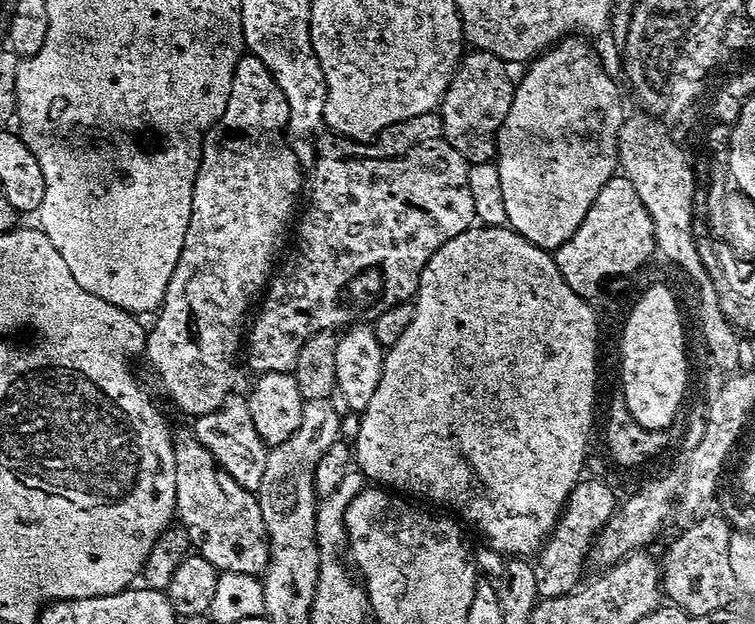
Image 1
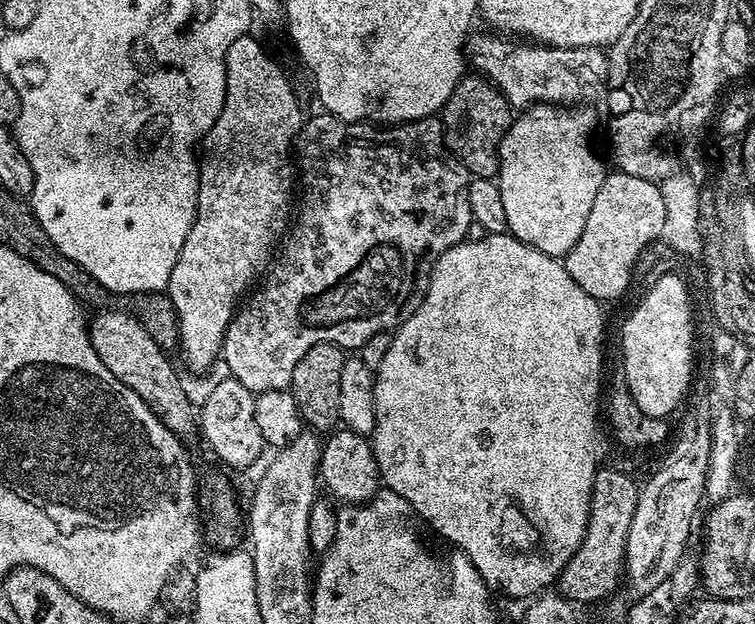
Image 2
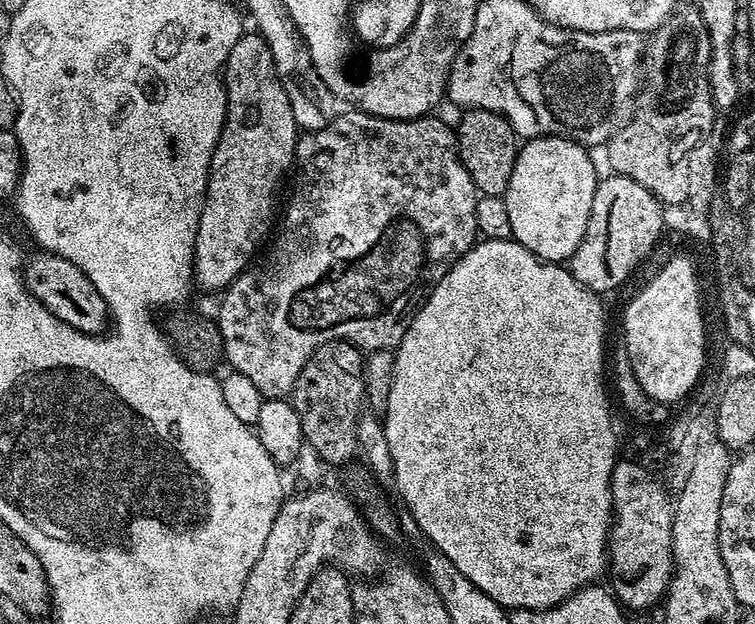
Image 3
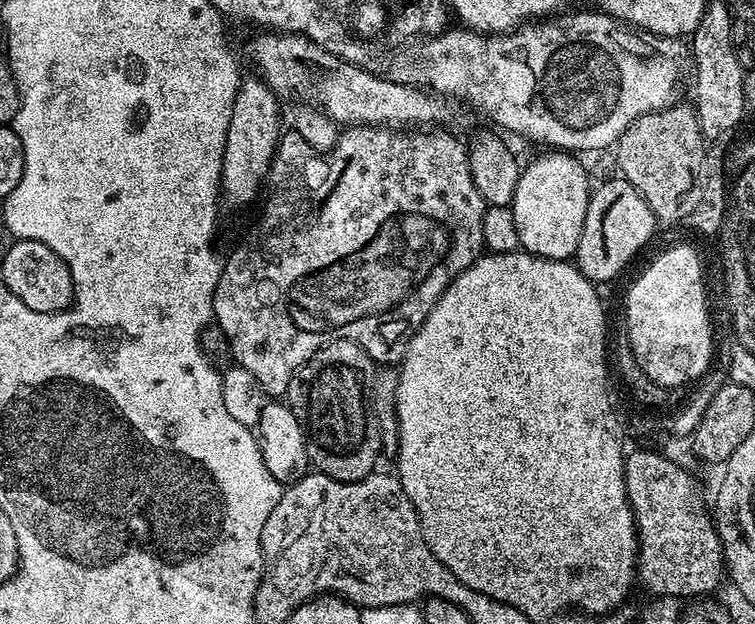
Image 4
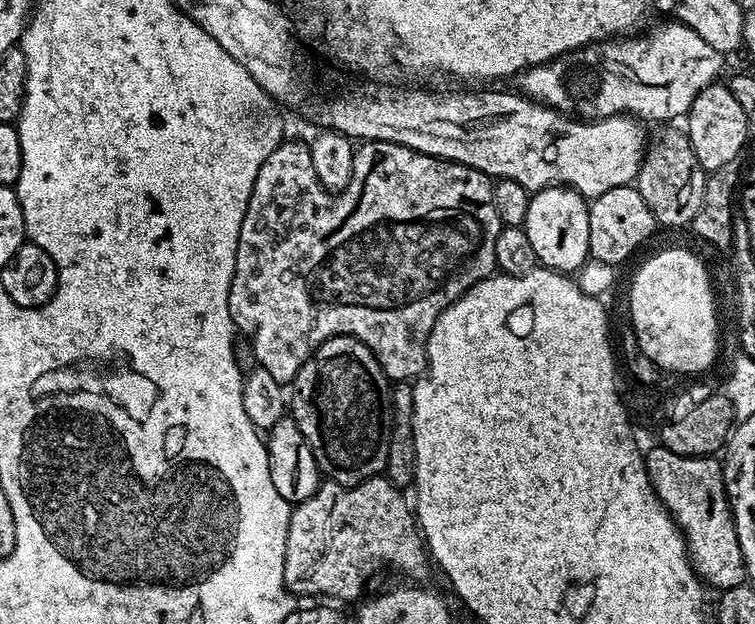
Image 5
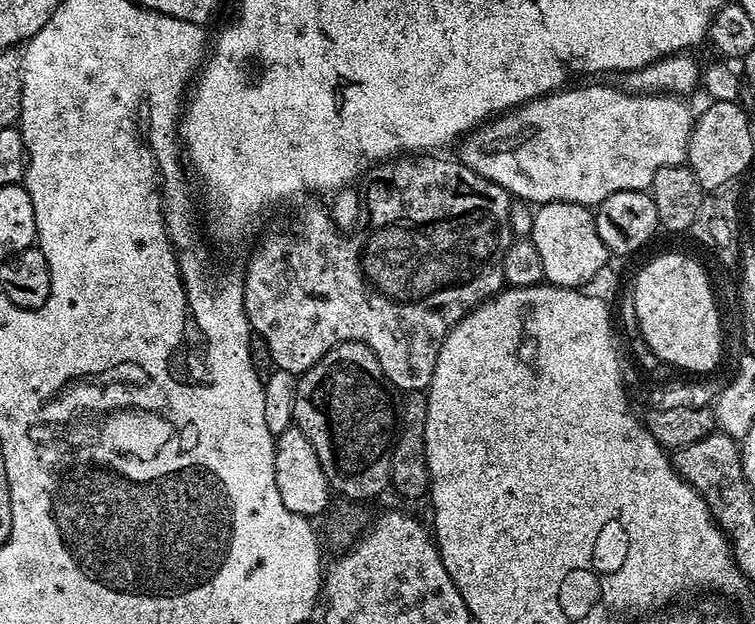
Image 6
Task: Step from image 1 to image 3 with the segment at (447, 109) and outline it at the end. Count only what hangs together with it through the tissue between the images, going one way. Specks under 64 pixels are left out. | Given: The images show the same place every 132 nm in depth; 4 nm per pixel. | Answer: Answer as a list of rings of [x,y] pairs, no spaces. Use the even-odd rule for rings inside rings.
[[[469,108],[461,116],[464,117],[460,125],[455,125],[454,131],[462,166],[466,166],[480,196],[503,196],[510,186],[510,174],[514,174],[516,165],[518,137],[515,130],[508,125],[506,118],[490,110]]]

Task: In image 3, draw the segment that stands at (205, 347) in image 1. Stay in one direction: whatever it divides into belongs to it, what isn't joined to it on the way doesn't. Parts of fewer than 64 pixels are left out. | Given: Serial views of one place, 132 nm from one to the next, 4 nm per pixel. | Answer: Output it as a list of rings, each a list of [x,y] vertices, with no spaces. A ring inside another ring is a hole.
[[[245,31],[238,42],[234,42],[228,61],[224,63],[222,79],[226,85],[228,106],[222,113],[224,125],[216,148],[212,151],[208,189],[200,211],[192,263],[195,283],[199,287],[201,284],[208,292],[217,291],[216,293],[237,280],[241,272],[253,263],[252,255],[263,242],[264,235],[272,224],[272,203],[276,200],[276,187],[279,186],[284,171],[293,167],[298,137],[294,110],[290,110],[290,98],[286,98],[286,90],[274,70],[274,58],[270,58],[266,42],[255,31]]]

